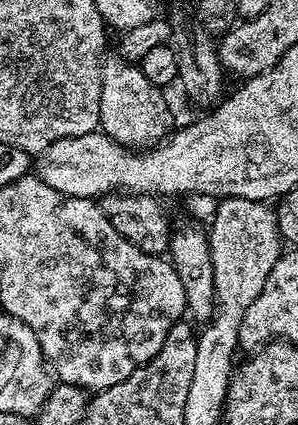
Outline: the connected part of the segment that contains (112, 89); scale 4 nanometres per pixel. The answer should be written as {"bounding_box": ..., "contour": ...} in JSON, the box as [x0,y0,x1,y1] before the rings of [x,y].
{"bounding_box":[100,57,175,149],"contour":[[[120,57],[111,59],[101,68],[100,130],[122,147],[130,149],[148,148],[152,139],[164,140],[174,130],[175,114],[161,96],[162,88],[151,85],[151,81],[143,77],[140,66],[127,63]]]}

